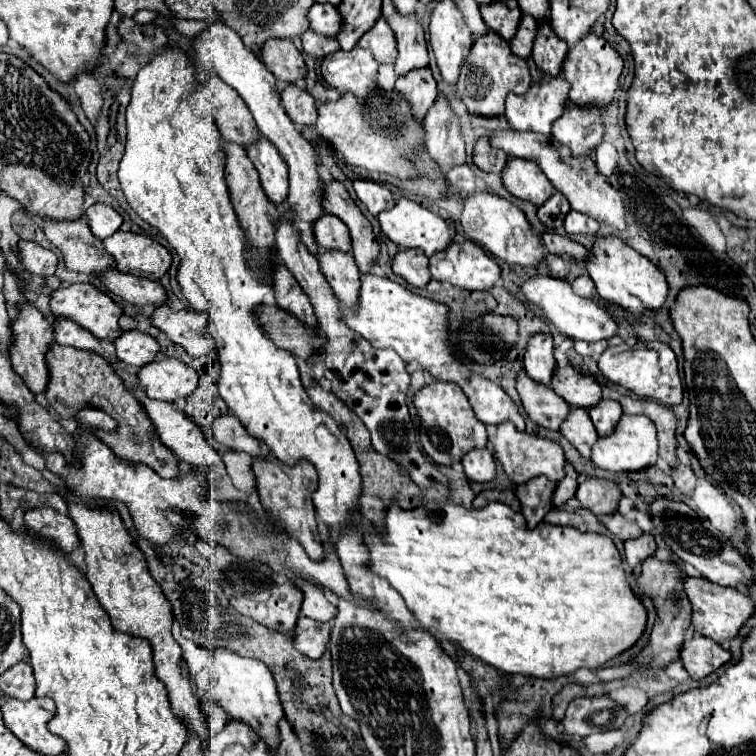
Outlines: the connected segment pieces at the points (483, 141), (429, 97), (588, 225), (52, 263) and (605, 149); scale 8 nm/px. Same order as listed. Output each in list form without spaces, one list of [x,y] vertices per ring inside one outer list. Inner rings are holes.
[[[489,132],[481,134],[477,144],[475,144],[475,152],[473,152],[473,162],[479,166],[479,170],[483,172],[495,172],[499,174],[507,162],[507,156],[503,150],[495,150],[489,144]]]
[[[429,66],[411,70],[405,76],[397,76],[395,88],[411,102],[411,108],[417,120],[423,120],[429,106],[437,100],[437,82]]]
[[[569,210],[569,214],[565,216],[565,230],[571,236],[575,236],[575,234],[593,234],[595,236],[599,230],[599,222],[595,218],[591,218],[589,214]]]
[[[21,240],[17,244],[17,250],[21,254],[21,264],[25,270],[29,270],[31,274],[39,274],[39,276],[53,276],[57,270],[57,256],[35,244],[35,242],[25,242]]]
[[[603,142],[597,148],[597,160],[595,160],[595,164],[597,164],[599,174],[603,174],[605,178],[609,178],[615,172],[615,168],[617,168],[617,150],[613,148],[613,144]]]

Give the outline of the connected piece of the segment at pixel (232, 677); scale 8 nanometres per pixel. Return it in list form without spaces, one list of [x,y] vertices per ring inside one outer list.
[[[217,650],[215,662],[211,666],[211,680],[215,684],[215,700],[227,712],[229,720],[237,720],[251,726],[257,736],[267,744],[267,748],[271,752],[277,752],[277,746],[281,742],[277,724],[283,718],[283,708],[277,696],[271,670],[263,662],[257,662],[253,658],[237,656],[231,650]]]

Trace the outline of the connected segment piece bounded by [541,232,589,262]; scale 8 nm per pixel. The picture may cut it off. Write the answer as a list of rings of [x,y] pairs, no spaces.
[[[541,232],[541,242],[547,246],[549,252],[553,254],[569,254],[573,258],[577,258],[579,262],[585,260],[585,256],[589,254],[589,250],[581,244],[577,244],[575,240],[571,240],[569,236],[561,236],[555,232]]]

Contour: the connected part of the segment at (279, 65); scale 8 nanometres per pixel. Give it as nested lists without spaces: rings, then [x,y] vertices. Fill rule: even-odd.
[[[291,40],[265,42],[261,60],[281,84],[295,84],[307,76],[307,64]]]

